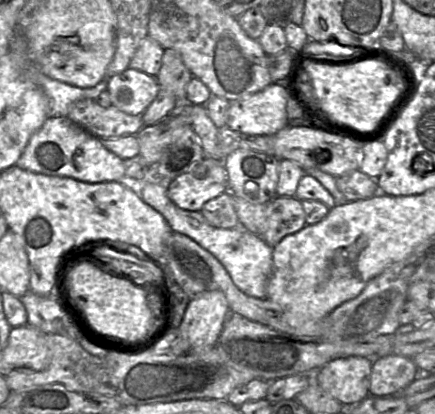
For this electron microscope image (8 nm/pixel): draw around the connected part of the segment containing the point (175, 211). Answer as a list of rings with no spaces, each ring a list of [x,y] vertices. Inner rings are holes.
[[[147,179],[137,185],[137,190],[142,200],[165,218],[172,231],[190,237],[216,257],[242,292],[255,298],[267,298],[267,284],[272,274],[273,247],[261,236],[249,232],[240,225],[234,228],[217,228],[207,221],[201,211],[179,208],[169,199],[166,183],[167,181],[159,179]]]

